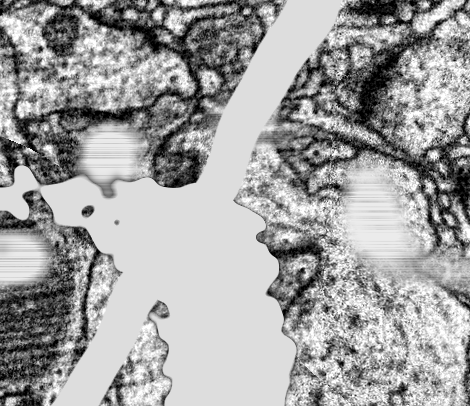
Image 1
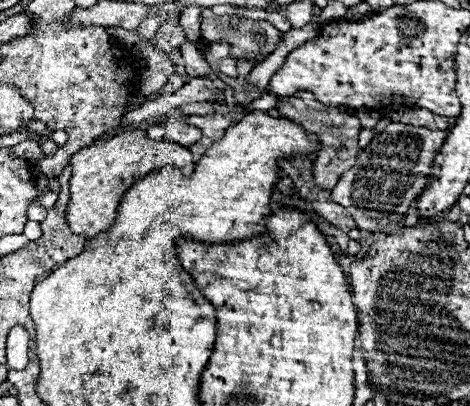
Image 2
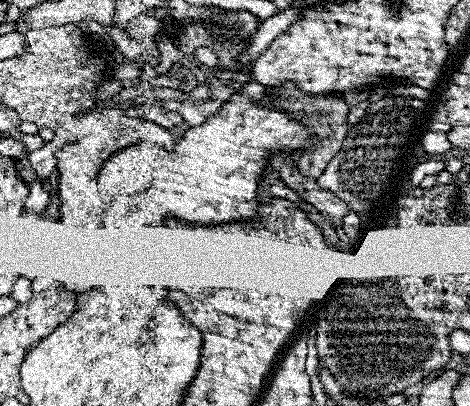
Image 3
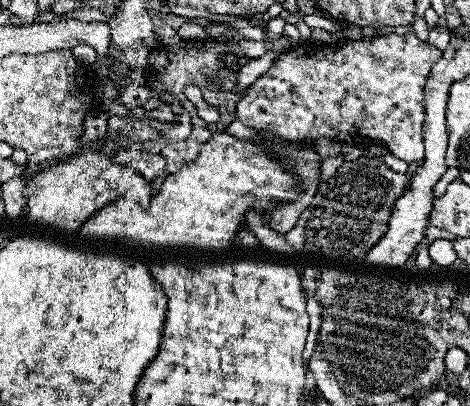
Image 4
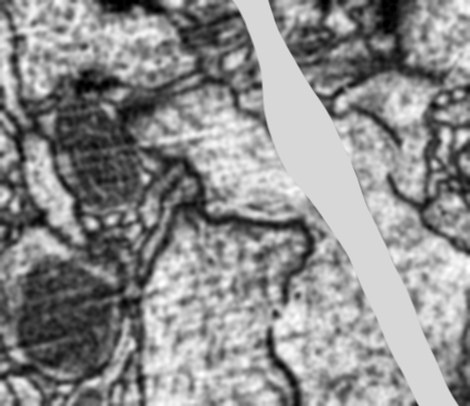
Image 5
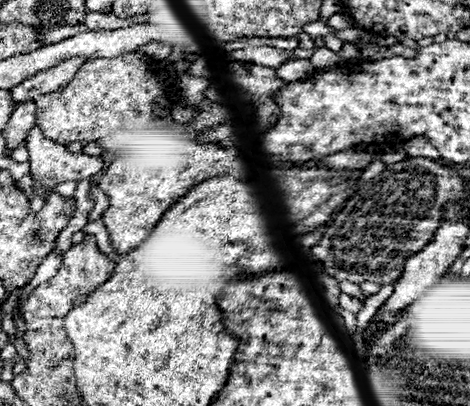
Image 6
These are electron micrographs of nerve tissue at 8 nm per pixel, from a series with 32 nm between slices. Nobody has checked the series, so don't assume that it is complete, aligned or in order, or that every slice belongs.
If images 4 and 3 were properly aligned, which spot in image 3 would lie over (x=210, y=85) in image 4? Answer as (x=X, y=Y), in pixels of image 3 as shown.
(x=223, y=48)

